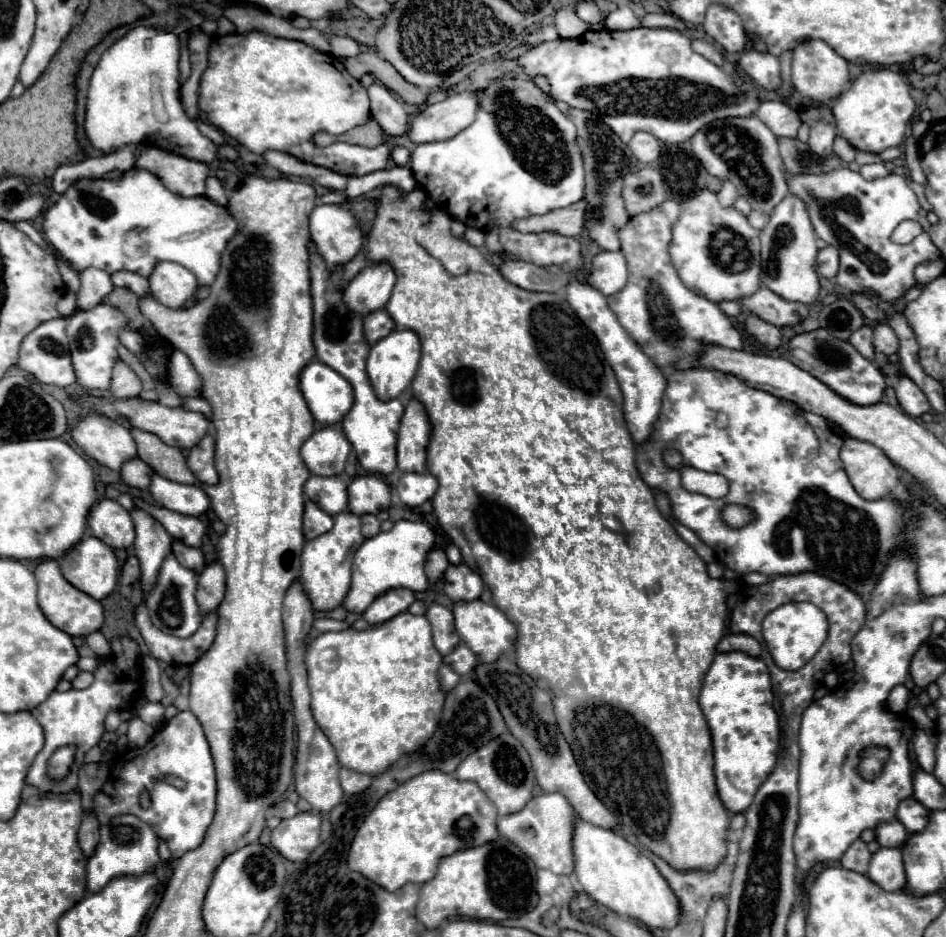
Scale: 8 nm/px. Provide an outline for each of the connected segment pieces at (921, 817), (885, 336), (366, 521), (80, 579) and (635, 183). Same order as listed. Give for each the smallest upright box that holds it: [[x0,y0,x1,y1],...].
[[895,798,929,834],[873,324,899,356],[361,514,379,538],[57,536,119,600],[623,168,665,216]]

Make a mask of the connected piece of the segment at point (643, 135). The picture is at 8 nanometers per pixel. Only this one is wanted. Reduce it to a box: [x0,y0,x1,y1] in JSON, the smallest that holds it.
[629,132,661,164]

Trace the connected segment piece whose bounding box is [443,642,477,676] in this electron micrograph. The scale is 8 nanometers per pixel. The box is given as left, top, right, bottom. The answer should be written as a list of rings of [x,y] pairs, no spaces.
[[[461,642],[461,644],[451,652],[451,654],[443,656],[443,662],[445,662],[447,666],[451,666],[457,674],[465,676],[465,674],[471,672],[471,666],[475,666],[477,656],[467,648],[467,644]]]

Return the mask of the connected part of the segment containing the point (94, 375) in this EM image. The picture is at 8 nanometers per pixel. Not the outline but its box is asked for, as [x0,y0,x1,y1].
[67,304,131,390]

